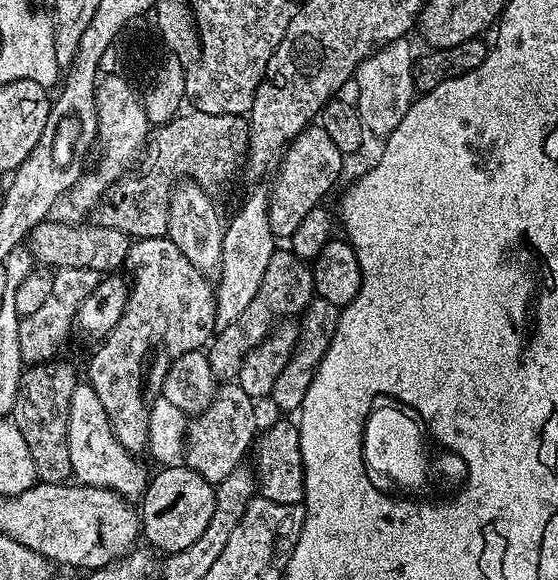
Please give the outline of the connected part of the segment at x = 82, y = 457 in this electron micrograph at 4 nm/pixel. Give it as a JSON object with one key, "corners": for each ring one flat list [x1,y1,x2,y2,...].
{"corners":[[86,381,76,384,73,391,68,425,70,465,75,482,113,491,129,501,139,500,148,488,150,471,136,460,139,458,133,452,127,451,120,444,106,409,102,409,102,401,98,401,98,393,94,393,94,389]]}

